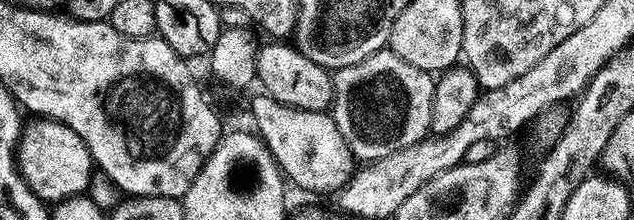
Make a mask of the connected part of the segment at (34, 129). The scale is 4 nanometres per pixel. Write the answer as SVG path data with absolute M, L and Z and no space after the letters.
M39 117L21 131L16 147L16 165L31 192L43 203L57 204L64 198L82 196L92 182L92 152L63 122Z

